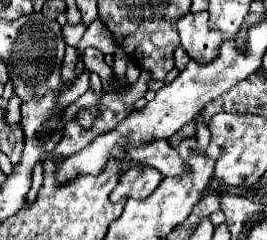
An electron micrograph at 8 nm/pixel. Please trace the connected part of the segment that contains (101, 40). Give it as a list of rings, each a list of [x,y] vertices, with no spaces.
[[[97,20],[97,22],[93,22],[89,28],[87,28],[87,32],[85,32],[85,36],[81,38],[81,42],[77,44],[77,70],[76,73],[79,76],[85,66],[82,61],[82,54],[85,52],[85,48],[87,46],[95,46],[95,48],[99,48],[103,54],[113,54],[115,50],[117,50],[117,44],[115,44],[115,40],[113,40],[113,36],[107,32],[107,28],[105,28],[105,24],[103,24],[103,20]]]

